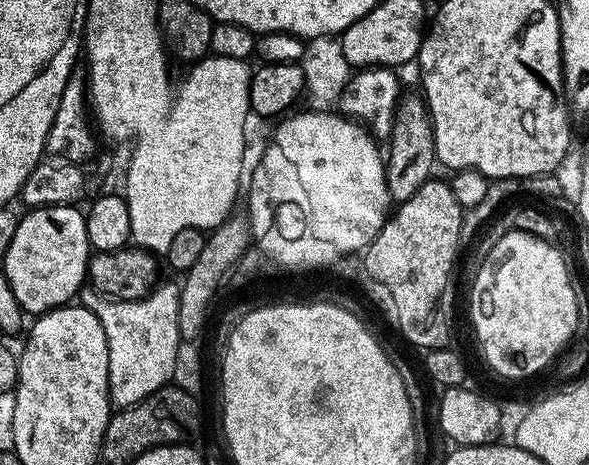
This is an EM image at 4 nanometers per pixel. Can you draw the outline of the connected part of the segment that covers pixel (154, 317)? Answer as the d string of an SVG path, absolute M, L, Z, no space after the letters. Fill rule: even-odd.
M160 285L148 298L118 300L93 296L87 305L103 326L109 349L109 400L114 407L148 398L172 379L176 352L183 343L177 327L178 287Z

